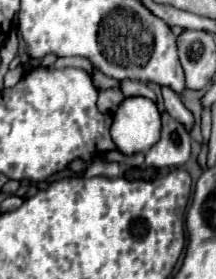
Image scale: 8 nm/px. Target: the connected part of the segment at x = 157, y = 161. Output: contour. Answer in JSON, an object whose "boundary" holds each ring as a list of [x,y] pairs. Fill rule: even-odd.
{"boundary":[[[163,113],[161,139],[145,153],[145,163],[155,169],[179,167],[189,159],[191,137],[169,113]]]}

